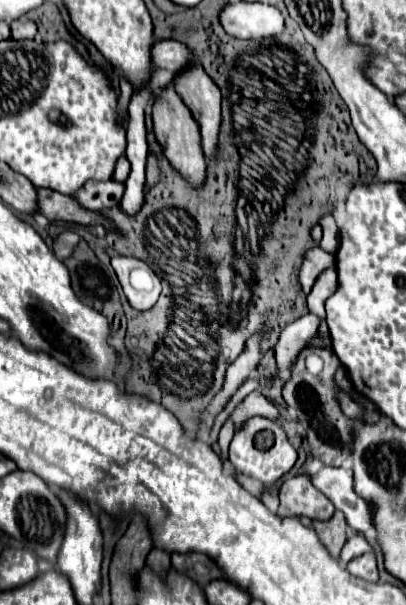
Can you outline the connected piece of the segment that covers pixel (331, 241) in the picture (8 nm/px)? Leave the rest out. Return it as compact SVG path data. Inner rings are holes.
M326 214L326 216L320 220L320 224L322 224L322 228L324 228L324 236L322 236L322 240L320 240L320 248L322 248L324 252L334 254L336 248L338 248L338 226L336 226L336 222L334 222L334 218L332 218L330 214Z

